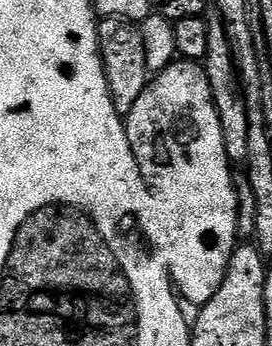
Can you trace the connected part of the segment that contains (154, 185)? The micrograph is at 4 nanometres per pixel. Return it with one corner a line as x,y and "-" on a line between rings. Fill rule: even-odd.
174,61
156,77
150,78
139,101
135,101
125,119
125,132
141,175
153,195
151,212
157,218
157,228
148,232
148,242
163,256
169,278
180,298
186,304
203,305
211,301
223,285
229,262
239,243
236,233
237,199
233,188
235,171
223,145
223,129
219,125
217,106
213,104
213,86
204,66
197,61

